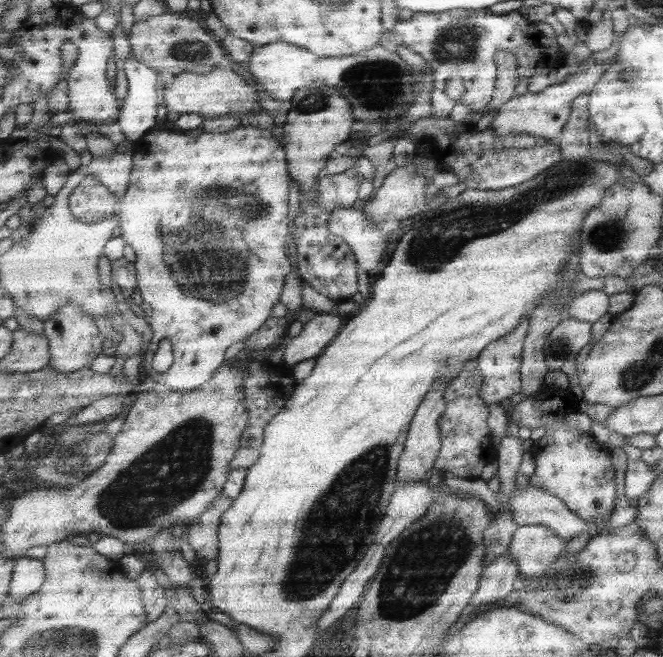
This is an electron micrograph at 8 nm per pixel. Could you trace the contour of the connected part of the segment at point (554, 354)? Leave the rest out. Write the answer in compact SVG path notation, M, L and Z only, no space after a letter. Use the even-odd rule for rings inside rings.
M561 320L543 344L543 356L549 372L559 372L567 360L575 360L577 352L591 340L591 324L581 320Z

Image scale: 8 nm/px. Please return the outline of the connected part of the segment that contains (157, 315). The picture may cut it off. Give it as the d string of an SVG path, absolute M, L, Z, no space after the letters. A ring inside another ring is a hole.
M159 128L149 130L149 134L145 134L141 140L137 140L133 144L133 152L135 152L135 166L133 166L133 174L131 174L131 182L129 182L129 190L123 198L117 198L111 194L111 190L107 190L105 186L101 186L95 178L85 178L85 182L81 182L81 186L71 194L71 210L73 216L77 216L77 220L83 222L101 222L105 218L111 216L119 216L121 218L121 236L127 242L127 246L131 246L137 252L137 260L135 260L135 272L137 272L137 280L139 280L139 290L141 290L141 298L143 298L143 312L147 312L149 324L153 328L153 340L149 344L149 350L145 352L145 364L143 370L145 374L155 382L155 384L163 384L169 386L175 392L195 392L197 388L201 388L203 384L211 382L213 374L217 370L221 370L219 366L223 366L225 362L225 352L229 346L237 344L237 342L245 342L249 336L257 334L261 330L261 326L265 326L271 318L271 312L275 308L275 304L281 304L281 296L287 284L287 276L293 274L291 272L291 260L287 256L287 238L291 232L291 220L289 220L289 182L291 182L291 174L287 172L287 150L283 148L283 144L279 144L271 132L267 130L259 130L259 128L237 128L233 132L225 132L225 134L211 134L211 132L201 132L201 136L191 138L185 134L175 134L175 132L163 132ZM163 340L171 340L173 350L175 350L175 364L173 368L169 368L169 372L159 374L153 370L153 358L155 352L159 350L159 344Z

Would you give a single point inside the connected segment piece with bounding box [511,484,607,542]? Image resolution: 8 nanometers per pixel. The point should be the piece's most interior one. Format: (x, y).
(531, 506)

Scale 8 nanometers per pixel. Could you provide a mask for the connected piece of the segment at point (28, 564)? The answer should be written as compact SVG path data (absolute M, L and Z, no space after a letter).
M23 556L17 560L13 586L11 586L11 600L23 602L25 598L37 594L47 582L47 568L43 560L35 560L29 556Z

